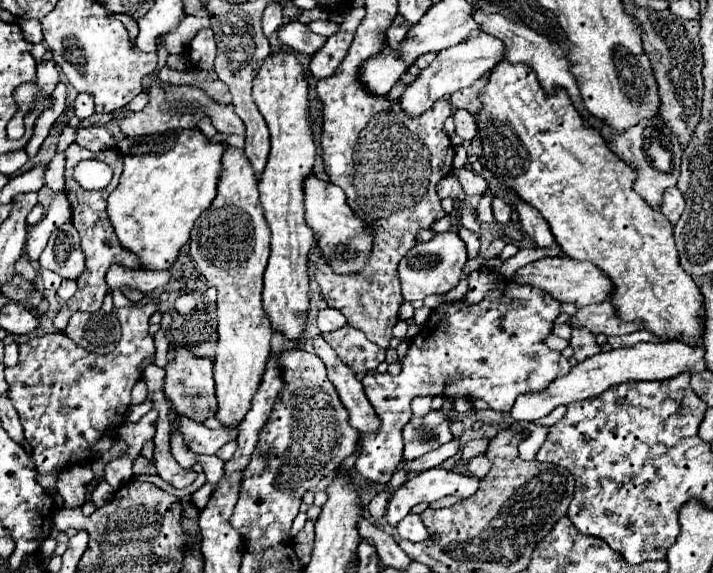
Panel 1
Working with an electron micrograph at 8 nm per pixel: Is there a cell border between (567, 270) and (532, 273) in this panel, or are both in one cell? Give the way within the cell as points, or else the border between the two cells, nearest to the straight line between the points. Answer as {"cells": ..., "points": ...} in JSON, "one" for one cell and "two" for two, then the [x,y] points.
{"cells":"one","points":[[550,271]]}

